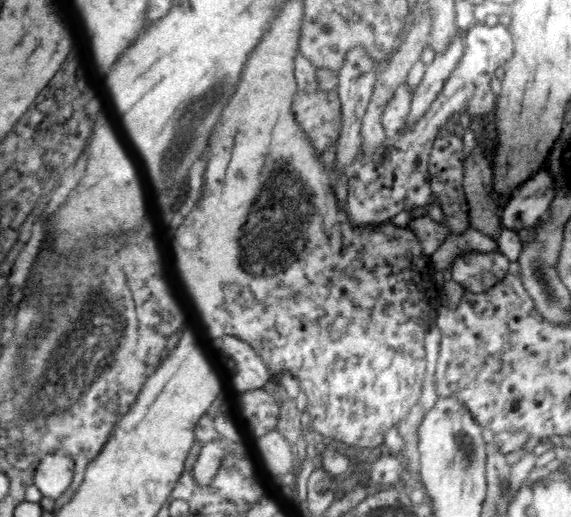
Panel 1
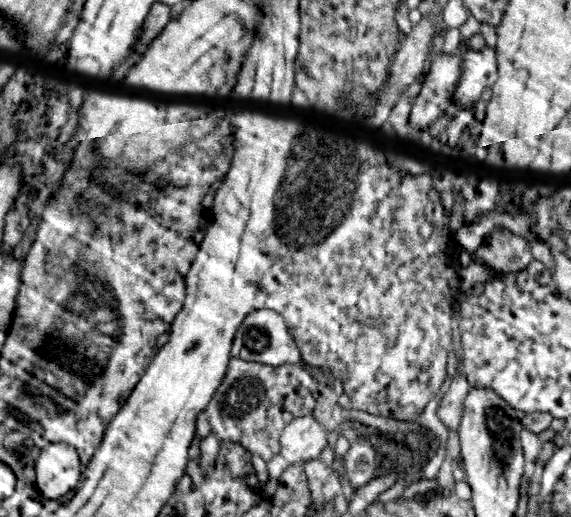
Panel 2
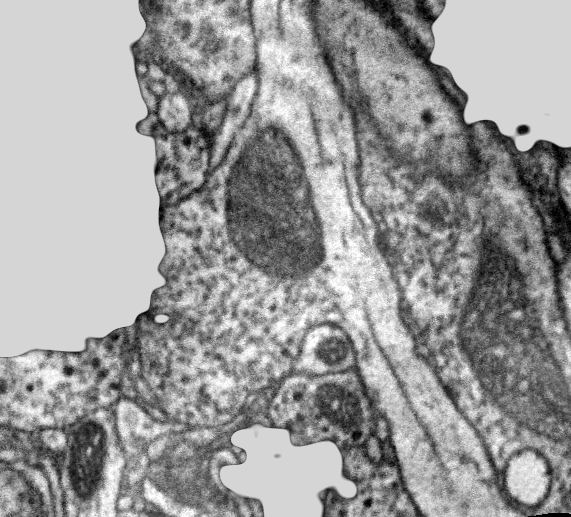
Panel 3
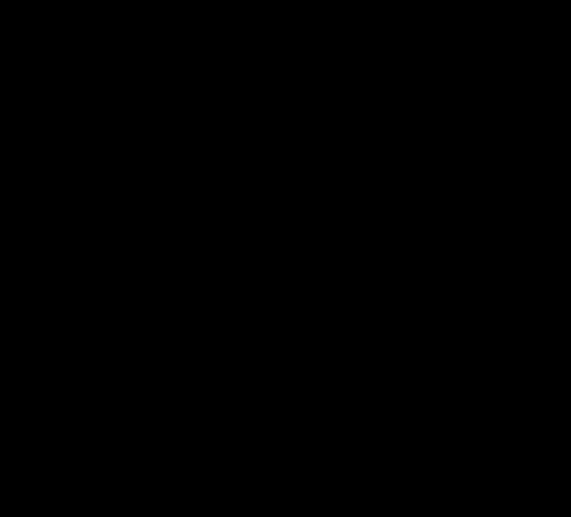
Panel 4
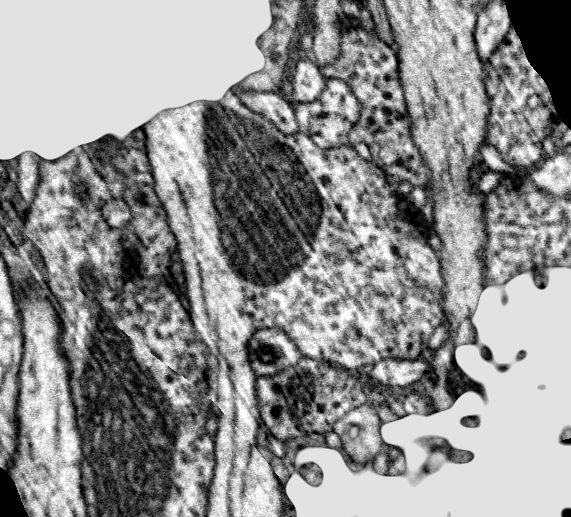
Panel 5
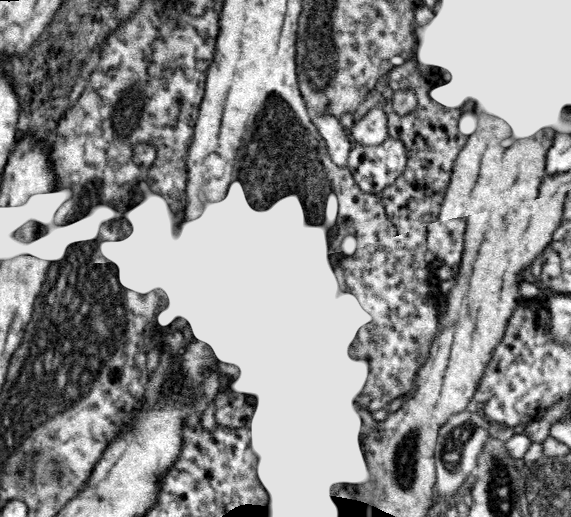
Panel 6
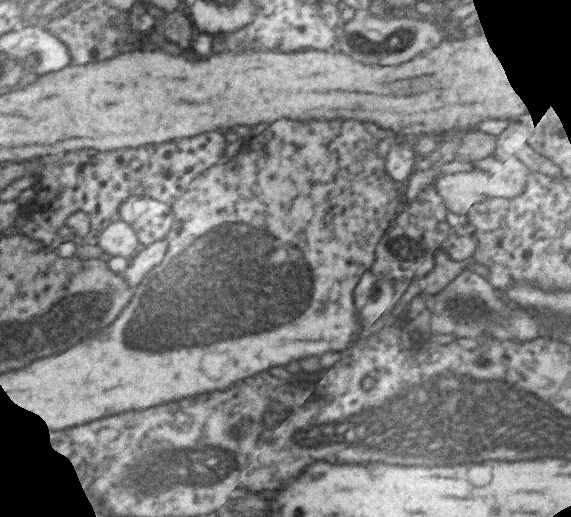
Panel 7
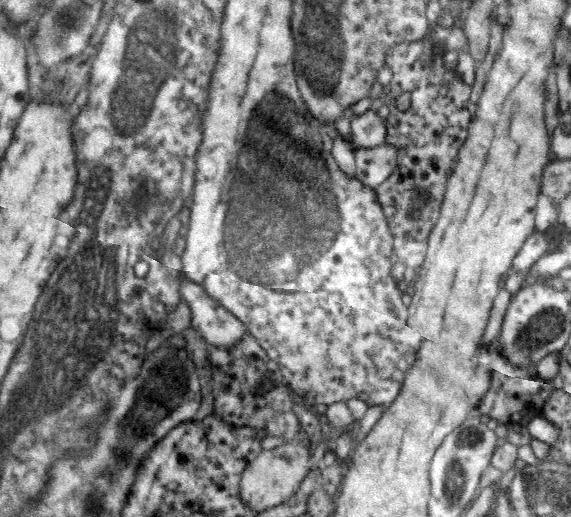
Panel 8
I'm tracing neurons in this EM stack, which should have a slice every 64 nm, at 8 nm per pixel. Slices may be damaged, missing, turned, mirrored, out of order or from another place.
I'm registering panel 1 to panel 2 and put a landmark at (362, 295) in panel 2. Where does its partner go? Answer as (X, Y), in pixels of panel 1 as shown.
(326, 322)

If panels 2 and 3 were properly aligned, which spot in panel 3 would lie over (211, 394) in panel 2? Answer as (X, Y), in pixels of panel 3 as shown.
(374, 404)

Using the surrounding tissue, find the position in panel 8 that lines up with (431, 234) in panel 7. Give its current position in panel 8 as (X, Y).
(263, 417)

